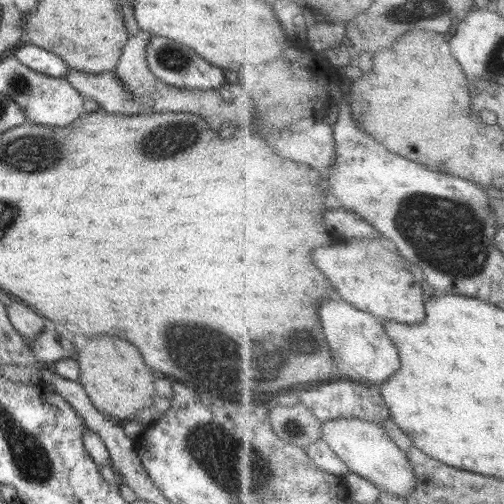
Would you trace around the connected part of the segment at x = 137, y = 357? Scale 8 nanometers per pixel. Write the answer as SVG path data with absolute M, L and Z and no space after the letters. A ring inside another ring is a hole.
M98 336L90 338L86 348L77 352L74 358L80 366L78 382L84 387L90 402L102 414L124 423L132 420L138 412L154 406L153 401L158 396L156 372L144 364L142 354L134 344L120 338Z

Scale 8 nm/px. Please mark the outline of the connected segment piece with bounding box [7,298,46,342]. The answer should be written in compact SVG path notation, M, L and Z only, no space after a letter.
M13 298L11 306L7 308L7 316L14 329L27 342L34 341L45 330L46 320L19 299Z

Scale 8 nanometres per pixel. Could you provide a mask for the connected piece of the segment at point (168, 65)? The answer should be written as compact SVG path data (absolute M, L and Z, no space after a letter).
M153 35L146 45L146 60L148 68L163 83L186 90L210 90L221 87L224 84L224 70L208 64L202 60L194 50L188 46L182 46L179 42Z

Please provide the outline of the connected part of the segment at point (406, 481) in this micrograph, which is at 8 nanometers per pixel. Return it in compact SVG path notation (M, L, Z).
M360 417L339 418L325 423L325 439L330 447L343 458L354 473L371 480L380 490L405 498L417 488L418 475L407 450L402 450L384 425Z

